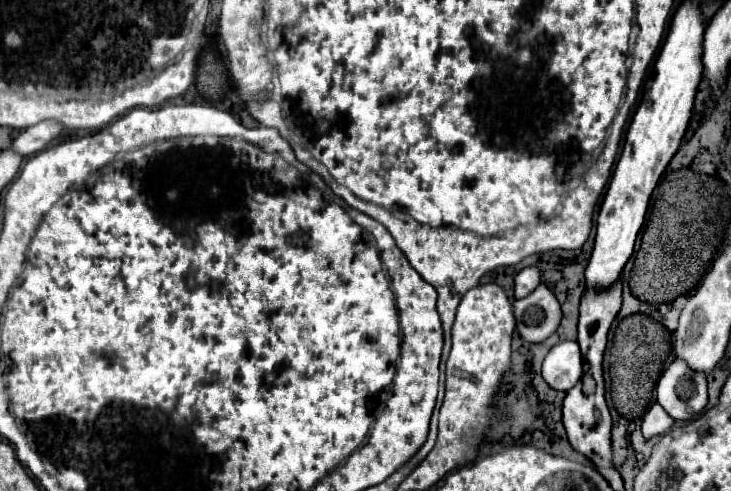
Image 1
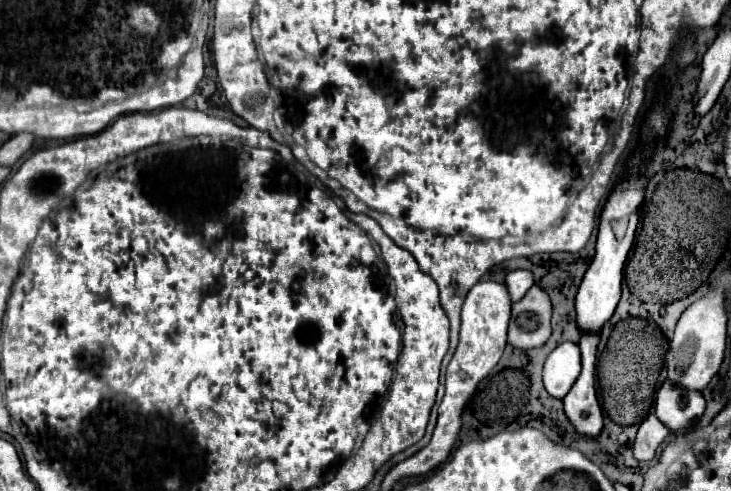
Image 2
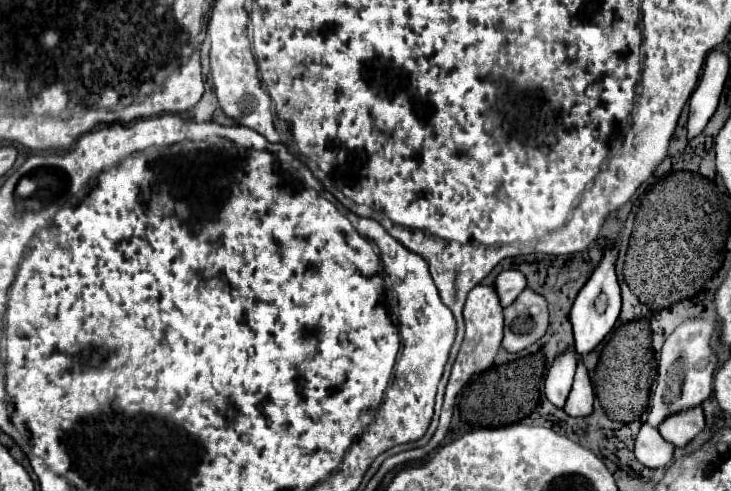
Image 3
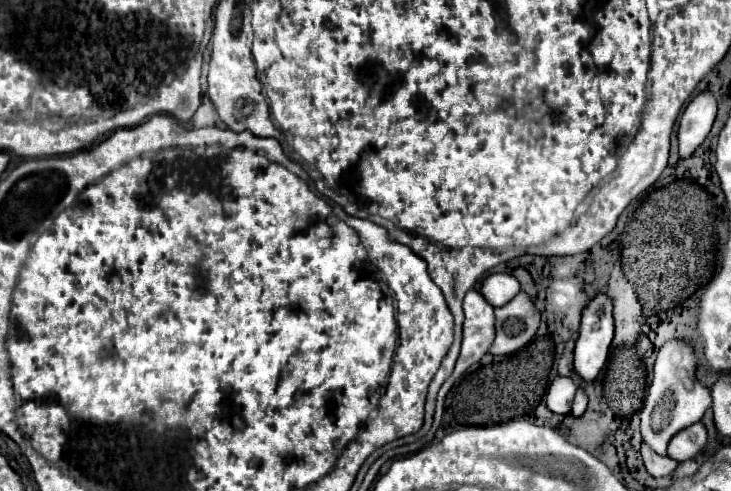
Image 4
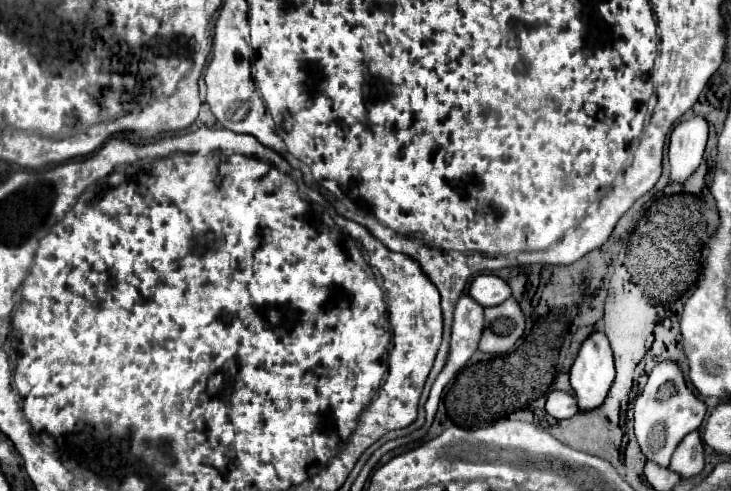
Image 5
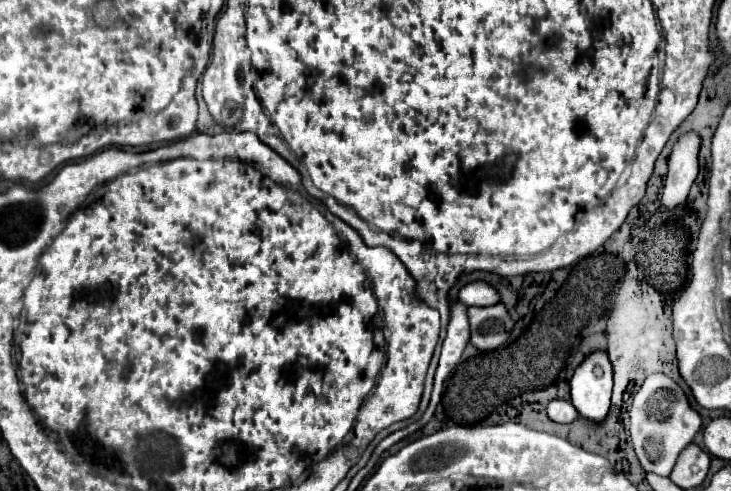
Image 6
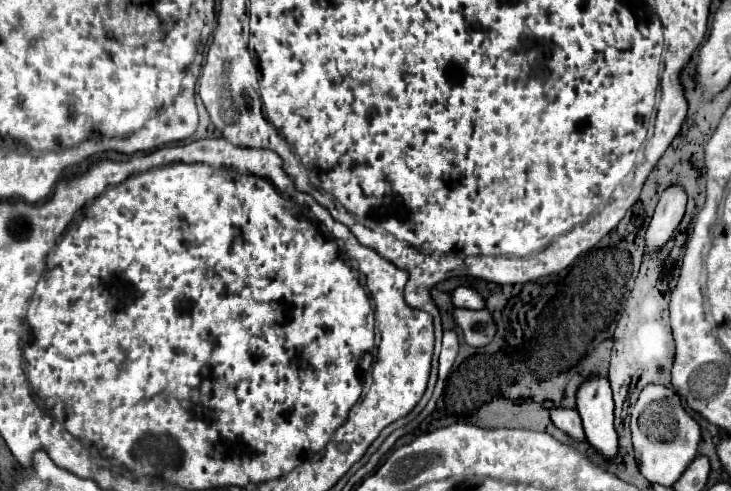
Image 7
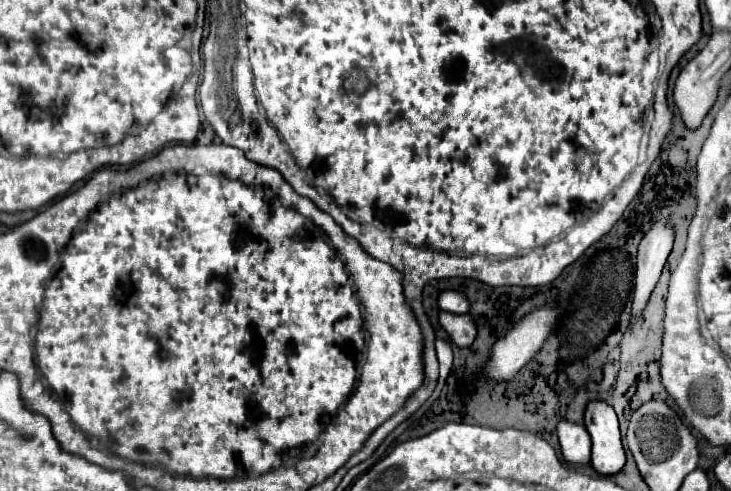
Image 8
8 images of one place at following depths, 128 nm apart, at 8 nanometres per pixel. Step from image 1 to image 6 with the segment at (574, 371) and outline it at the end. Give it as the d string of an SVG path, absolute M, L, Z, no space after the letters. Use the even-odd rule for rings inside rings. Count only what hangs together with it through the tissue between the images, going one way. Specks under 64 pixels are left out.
M554 398L554 400L550 400L550 404L548 404L548 416L550 416L550 420L554 420L554 422L568 424L568 422L574 422L574 420L578 418L578 412L576 412L576 408L572 406L572 402Z

